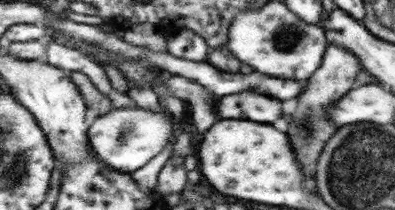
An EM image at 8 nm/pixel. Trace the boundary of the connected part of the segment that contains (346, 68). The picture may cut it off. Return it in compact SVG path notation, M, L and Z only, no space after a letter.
M334 43L329 44L324 50L323 61L312 76L299 81L299 84L303 84L303 92L297 96L295 108L299 110L293 110L293 118L297 118L297 122L291 122L285 128L285 134L293 138L293 146L297 146L297 158L301 158L301 166L305 166L305 174L309 174L309 178L315 178L317 158L323 152L325 142L336 133L337 128L333 121L330 121L327 110L334 101L339 101L349 93L353 78L359 71L361 71L359 58L356 58L347 47Z

